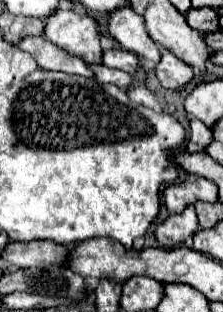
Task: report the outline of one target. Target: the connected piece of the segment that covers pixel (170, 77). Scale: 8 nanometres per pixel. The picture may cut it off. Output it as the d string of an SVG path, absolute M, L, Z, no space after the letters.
M161 49L161 61L155 67L157 79L165 89L179 89L193 77L193 67L173 55L169 49Z

